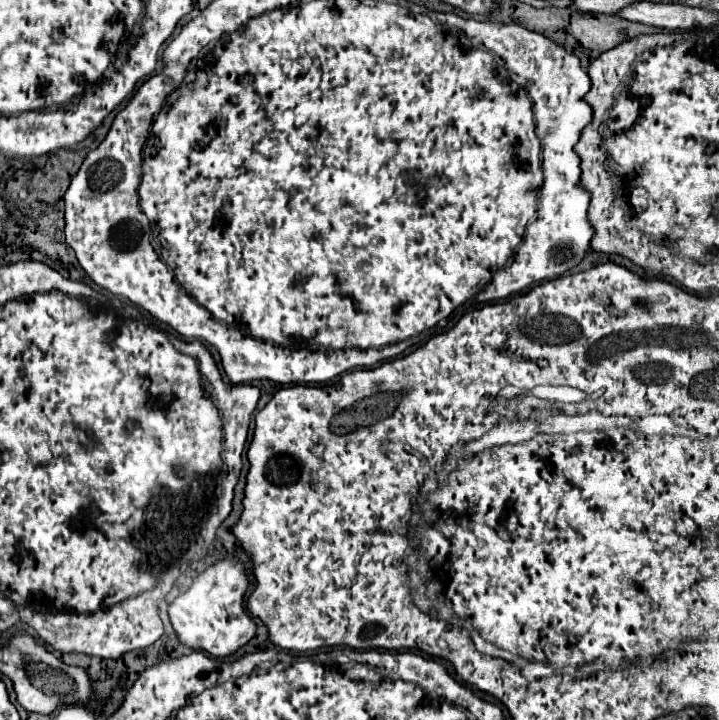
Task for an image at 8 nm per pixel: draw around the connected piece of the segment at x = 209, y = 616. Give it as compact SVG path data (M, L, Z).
M220 560L208 566L168 608L170 622L178 640L192 650L208 652L214 658L226 658L234 654L256 634L256 624L244 610L246 586L248 578L240 562Z

